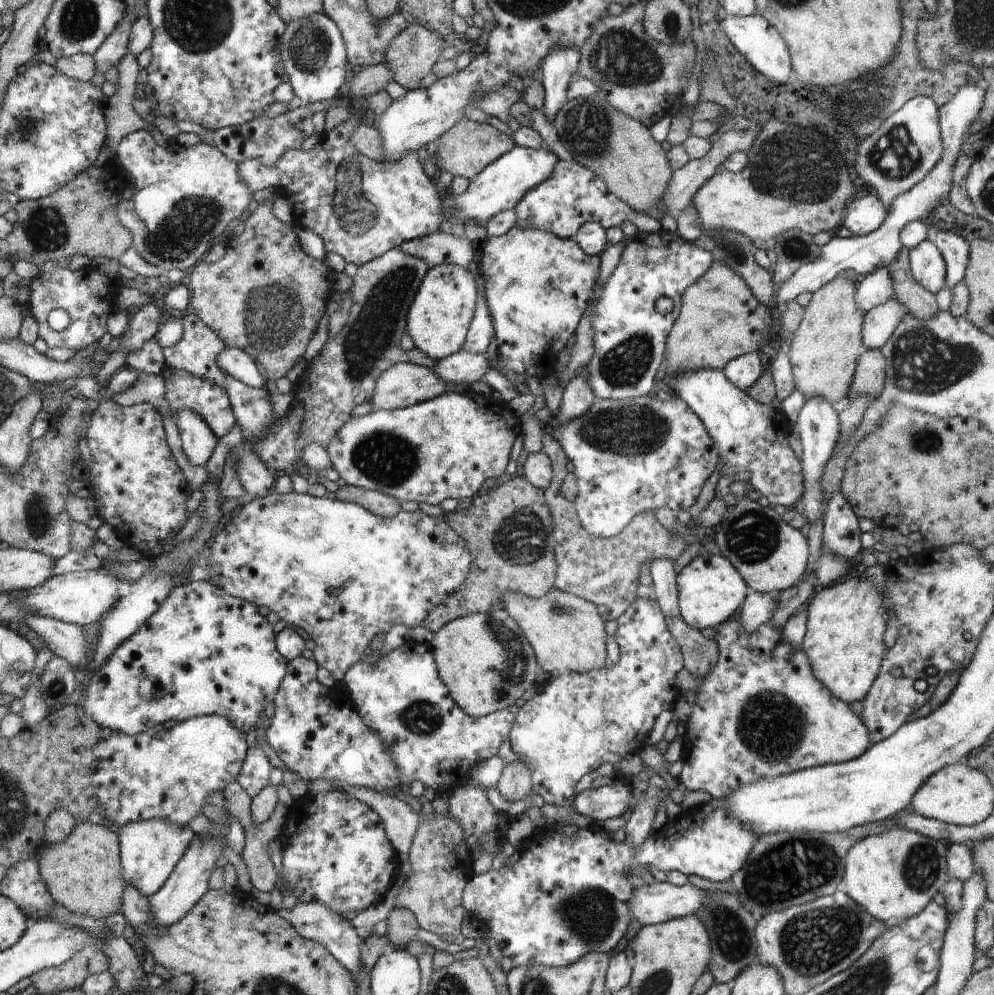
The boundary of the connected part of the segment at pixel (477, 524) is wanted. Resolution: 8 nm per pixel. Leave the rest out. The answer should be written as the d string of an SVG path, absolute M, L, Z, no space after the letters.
M524 475L511 476L502 479L494 490L488 494L477 496L470 502L466 513L455 513L444 519L457 532L461 539L465 539L466 546L473 557L473 564L469 576L456 593L445 598L444 602L436 606L425 618L423 626L430 632L444 628L449 622L457 618L466 618L471 614L482 614L485 611L495 611L503 608L502 596L506 591L519 592L532 598L544 597L554 588L557 580L557 562L554 562L554 538L546 528L552 524L551 512L545 498L545 491L535 487Z

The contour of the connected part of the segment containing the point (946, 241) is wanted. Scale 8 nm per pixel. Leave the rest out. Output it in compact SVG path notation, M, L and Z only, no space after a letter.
M930 230L928 240L940 249L946 263L946 286L952 288L965 277L970 256L969 242L960 234L948 230Z

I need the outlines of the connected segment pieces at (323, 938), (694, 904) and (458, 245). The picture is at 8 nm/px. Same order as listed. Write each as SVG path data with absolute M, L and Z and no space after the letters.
M298 901L291 909L280 909L277 913L291 923L298 934L302 935L302 938L321 943L322 946L326 947L329 953L349 970L350 974L361 969L359 947L363 940L359 938L350 921L342 917L341 914L318 901L307 903Z
M656 881L633 890L629 911L643 926L657 925L668 919L695 915L702 900L706 900L706 894L690 882L679 887L668 881Z
M449 228L406 241L398 248L406 254L424 259L430 268L450 263L468 269L474 258L474 251L468 238L456 238Z

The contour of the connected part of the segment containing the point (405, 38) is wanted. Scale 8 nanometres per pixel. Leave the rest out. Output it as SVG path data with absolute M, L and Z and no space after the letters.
M415 22L394 38L385 63L393 70L393 80L409 91L420 88L422 78L430 74L440 54L438 34Z

